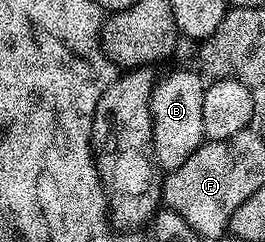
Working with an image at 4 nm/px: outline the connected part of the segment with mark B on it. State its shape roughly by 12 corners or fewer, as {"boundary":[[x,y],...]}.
{"boundary":[[200,72],[151,91],[155,162],[167,173],[205,142]]}

